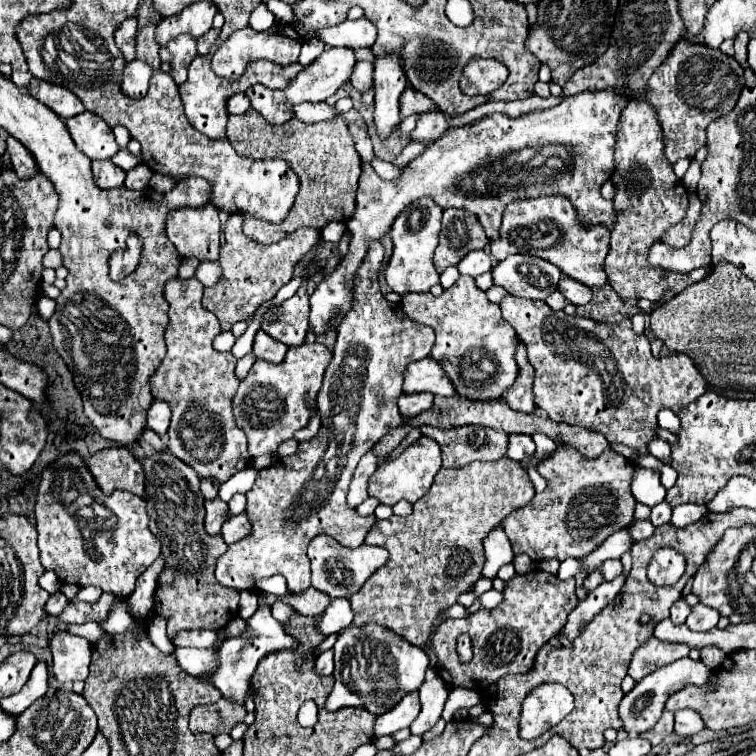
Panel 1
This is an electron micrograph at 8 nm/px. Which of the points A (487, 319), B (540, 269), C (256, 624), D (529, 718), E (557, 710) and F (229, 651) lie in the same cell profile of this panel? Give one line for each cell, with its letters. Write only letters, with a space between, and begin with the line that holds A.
A
B
C F
D E

